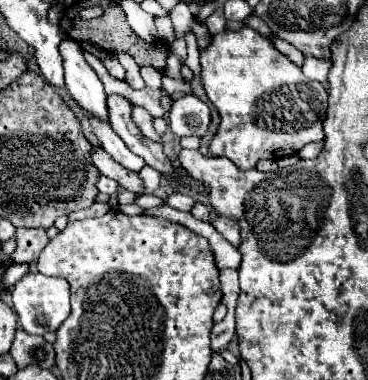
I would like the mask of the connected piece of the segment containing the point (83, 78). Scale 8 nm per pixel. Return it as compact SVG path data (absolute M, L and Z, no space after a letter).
M72 40L62 42L62 58L64 58L64 82L66 90L86 112L100 120L108 120L106 92L96 76L94 68L84 60L80 52L80 44Z

